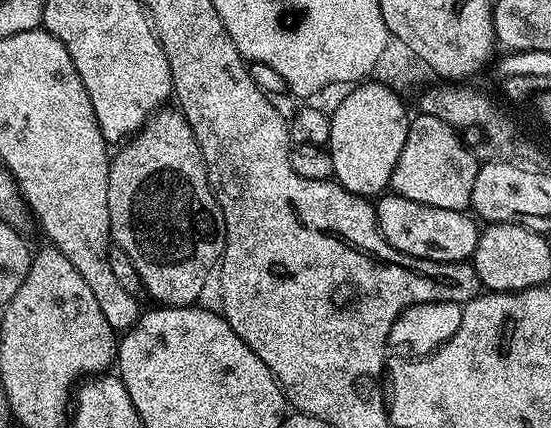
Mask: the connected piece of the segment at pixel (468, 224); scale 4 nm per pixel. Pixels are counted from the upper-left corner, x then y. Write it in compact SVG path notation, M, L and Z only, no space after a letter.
M392 192L378 197L375 209L377 226L391 248L407 256L436 262L464 262L472 259L477 247L479 226L466 211L431 208L431 204L419 204Z

